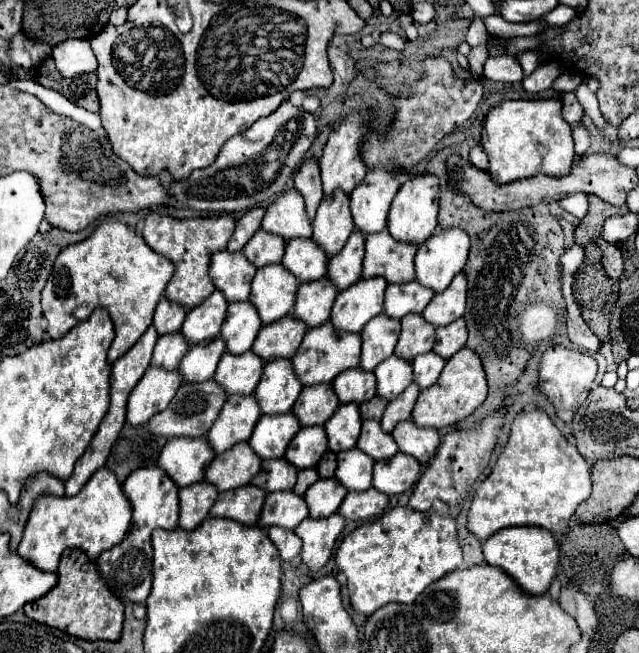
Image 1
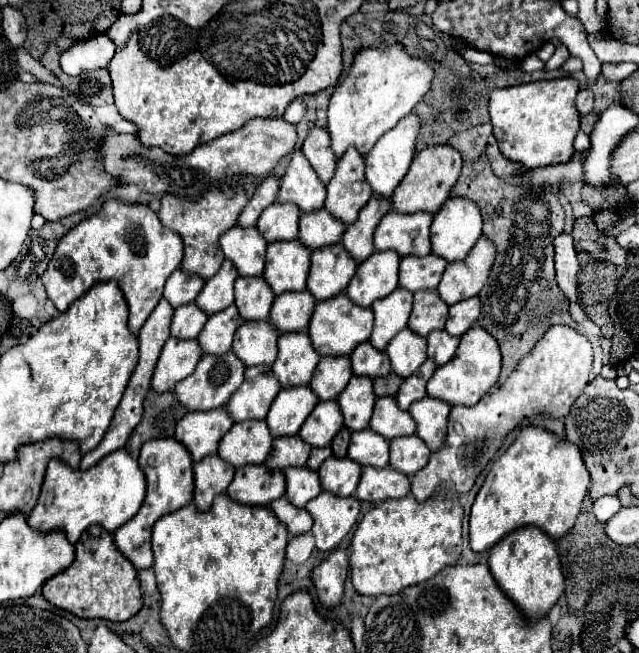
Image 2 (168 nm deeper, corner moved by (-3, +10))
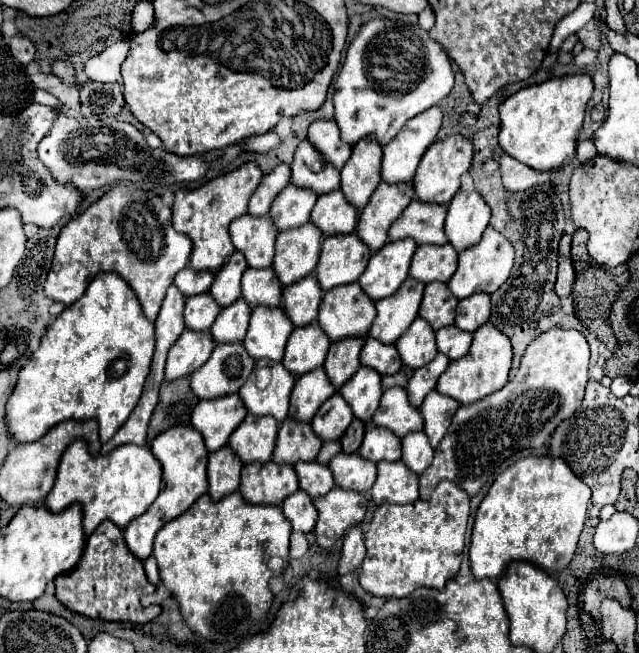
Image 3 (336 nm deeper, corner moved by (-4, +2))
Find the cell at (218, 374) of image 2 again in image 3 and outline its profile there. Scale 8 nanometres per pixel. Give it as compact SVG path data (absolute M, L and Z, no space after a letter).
M241 343L239 345L217 345L213 349L211 357L207 359L207 363L191 375L191 391L195 391L195 397L199 397L201 401L233 395L249 379L249 375L253 371L253 365L255 365L255 361L251 357L247 357Z

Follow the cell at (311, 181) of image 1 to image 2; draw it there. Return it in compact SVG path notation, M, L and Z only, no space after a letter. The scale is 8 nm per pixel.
M312 127L308 137L304 139L302 153L308 157L308 161L312 163L314 171L322 177L322 181L328 183L332 179L336 163L338 163L338 157L330 149L330 133L328 133L328 129Z

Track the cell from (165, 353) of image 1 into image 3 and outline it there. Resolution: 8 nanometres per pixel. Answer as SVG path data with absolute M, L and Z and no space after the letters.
M209 293L189 297L185 303L185 311L183 311L185 327L191 331L207 331L211 329L219 311L221 307L213 301L213 297L209 297Z

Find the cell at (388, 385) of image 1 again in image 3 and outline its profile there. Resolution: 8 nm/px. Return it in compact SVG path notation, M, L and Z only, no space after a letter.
M419 317L411 323L411 329L407 329L403 337L399 337L395 347L399 351L403 367L409 367L409 369L421 369L437 355L435 333Z

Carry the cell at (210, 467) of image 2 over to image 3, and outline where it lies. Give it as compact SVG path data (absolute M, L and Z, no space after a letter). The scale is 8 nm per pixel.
M227 445L215 453L209 453L207 481L209 481L209 497L213 501L219 501L221 497L231 495L239 489L241 467L243 463Z

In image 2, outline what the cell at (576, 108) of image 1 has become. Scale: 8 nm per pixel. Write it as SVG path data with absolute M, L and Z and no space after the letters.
M580 89L578 97L576 97L576 107L580 111L580 115L588 115L592 111L592 103L594 103L594 95L590 89Z

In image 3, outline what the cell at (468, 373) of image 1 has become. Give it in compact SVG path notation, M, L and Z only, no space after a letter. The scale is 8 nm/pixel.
M485 323L473 333L473 343L469 353L457 361L451 361L449 367L441 373L437 381L437 391L441 395L453 397L459 405L473 405L479 399L499 391L507 383L511 357L513 357L513 351L511 351L509 339L503 333L499 333L491 323Z

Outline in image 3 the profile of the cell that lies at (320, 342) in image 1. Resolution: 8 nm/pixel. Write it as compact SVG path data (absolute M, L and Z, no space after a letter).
M343 285L323 295L317 321L329 341L367 337L375 319L375 303L355 285Z

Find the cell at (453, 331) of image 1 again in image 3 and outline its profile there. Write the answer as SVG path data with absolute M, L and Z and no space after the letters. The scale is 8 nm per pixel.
M475 293L475 295L459 301L457 313L455 313L455 327L461 331L467 331L467 333L477 331L477 327L487 323L489 313L491 313L489 307L491 307L489 295L485 295L485 293Z

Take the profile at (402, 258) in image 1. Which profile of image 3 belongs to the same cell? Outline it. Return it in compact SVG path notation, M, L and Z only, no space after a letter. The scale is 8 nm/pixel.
M411 201L403 215L389 227L389 241L413 239L417 245L443 245L447 237L443 233L447 207L443 205L425 205L419 201Z

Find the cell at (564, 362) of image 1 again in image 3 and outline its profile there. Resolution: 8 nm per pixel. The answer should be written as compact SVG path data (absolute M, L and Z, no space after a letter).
M551 329L527 347L517 375L507 385L481 399L477 405L461 405L447 435L435 449L431 467L419 475L419 499L429 501L433 489L449 479L457 481L473 497L499 465L523 449L541 447L561 421L581 405L589 381L589 345L579 331Z

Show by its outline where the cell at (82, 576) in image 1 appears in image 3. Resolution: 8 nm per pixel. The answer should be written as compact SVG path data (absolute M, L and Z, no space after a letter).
M103 521L99 525L99 529L95 529L95 533L91 533L91 537L85 543L85 551L81 561L75 565L75 569L71 569L69 573L63 573L55 579L55 597L71 611L85 615L89 619L103 619L103 621L123 621L123 623L149 623L151 619L155 619L161 613L159 605L149 605L143 607L139 603L141 595L153 593L155 587L147 581L145 571L143 571L143 563L137 561L131 551L127 549L125 541L123 541L123 533L119 531L119 527L115 527L111 521Z

